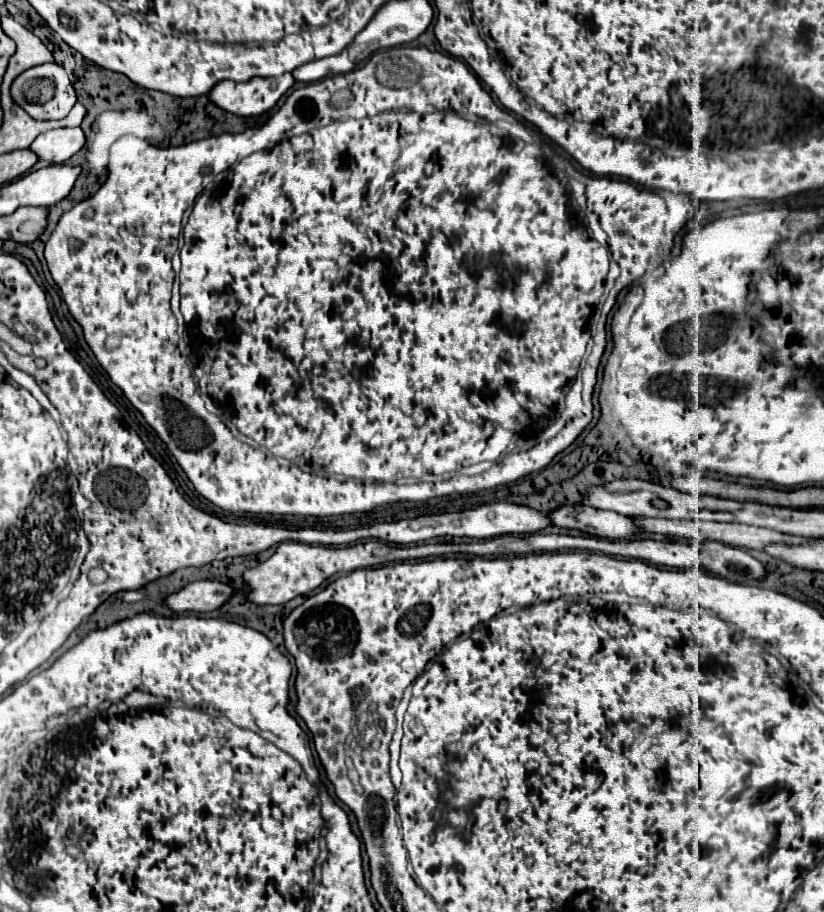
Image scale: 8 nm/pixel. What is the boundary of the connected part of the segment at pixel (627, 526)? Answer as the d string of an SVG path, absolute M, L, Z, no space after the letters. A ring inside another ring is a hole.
M564 505L560 509L550 511L548 517L554 527L576 529L582 533L608 537L608 539L626 539L638 531L630 517L584 505Z

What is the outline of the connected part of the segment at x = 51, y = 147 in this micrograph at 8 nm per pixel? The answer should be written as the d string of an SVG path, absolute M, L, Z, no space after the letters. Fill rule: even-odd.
M68 127L68 129L54 129L38 135L32 145L28 147L32 153L38 155L38 159L48 163L64 163L70 159L76 151L80 151L84 145L84 133L80 127Z

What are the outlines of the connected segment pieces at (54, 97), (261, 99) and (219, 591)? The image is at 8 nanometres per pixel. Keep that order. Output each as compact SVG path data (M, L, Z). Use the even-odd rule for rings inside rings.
M44 63L38 67L30 67L24 73L20 73L18 79L14 79L14 85L10 85L10 95L14 97L14 103L22 107L30 117L34 119L62 119L68 115L72 105L76 103L74 87L66 75L66 71L56 63Z
M284 73L282 77L254 77L254 81L244 83L222 81L210 89L208 99L228 113L252 117L272 109L292 85L292 73Z
M194 581L178 593L170 595L166 599L166 605L174 613L208 613L220 609L232 597L232 591L234 589L230 585L220 581Z

